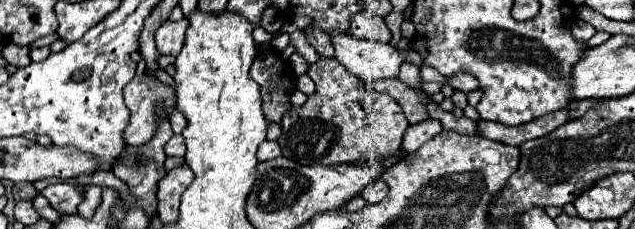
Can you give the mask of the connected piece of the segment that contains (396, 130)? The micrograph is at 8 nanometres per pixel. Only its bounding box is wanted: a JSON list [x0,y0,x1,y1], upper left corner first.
[279,59,409,165]

